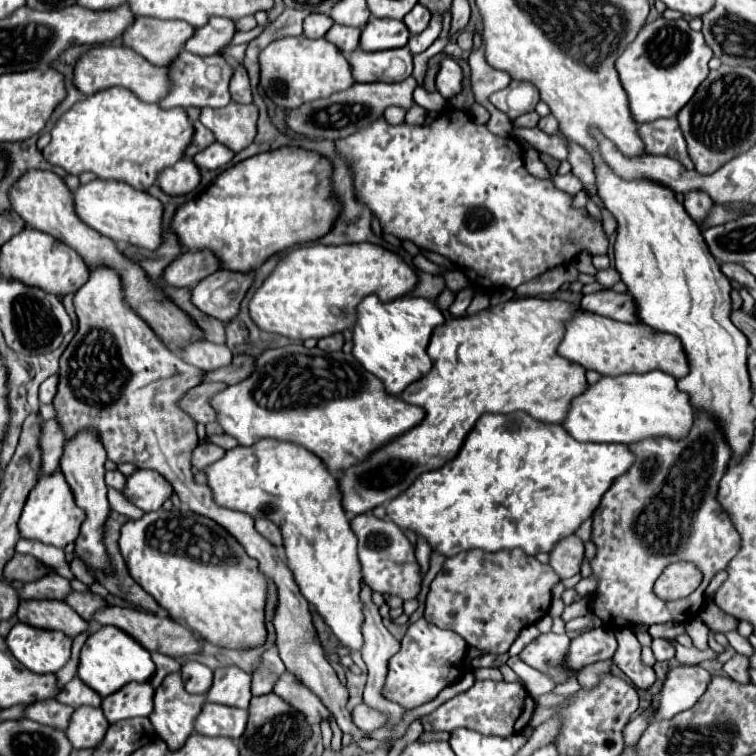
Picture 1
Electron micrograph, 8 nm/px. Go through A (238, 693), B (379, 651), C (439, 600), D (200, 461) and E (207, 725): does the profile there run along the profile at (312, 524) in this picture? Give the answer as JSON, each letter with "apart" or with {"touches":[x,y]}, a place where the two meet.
{"A":"apart","B":{"touches":[362,614]},"C":"apart","D":{"touches":[215,461]},"E":"apart"}

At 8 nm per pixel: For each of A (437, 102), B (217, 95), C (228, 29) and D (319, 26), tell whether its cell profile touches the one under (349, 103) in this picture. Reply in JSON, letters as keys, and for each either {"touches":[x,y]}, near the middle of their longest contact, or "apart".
{"A":{"touches":[412,94]},"B":"apart","C":"apart","D":"apart"}

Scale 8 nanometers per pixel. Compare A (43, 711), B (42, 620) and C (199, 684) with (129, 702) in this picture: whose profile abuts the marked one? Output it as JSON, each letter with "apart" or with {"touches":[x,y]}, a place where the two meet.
{"A":"apart","B":"apart","C":"apart"}

